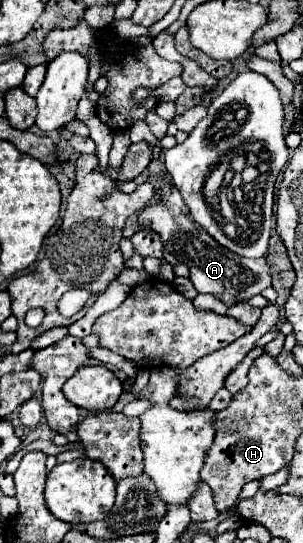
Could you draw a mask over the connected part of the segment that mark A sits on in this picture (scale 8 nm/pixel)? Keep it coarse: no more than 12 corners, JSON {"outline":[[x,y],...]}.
{"outline":[[180,191],[148,205],[164,249],[198,293],[228,307],[270,287],[268,263],[220,247]]}

